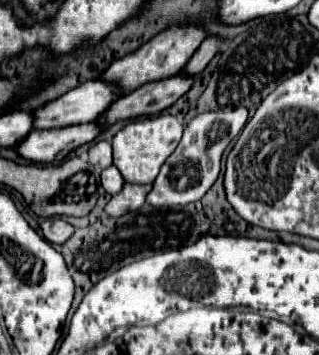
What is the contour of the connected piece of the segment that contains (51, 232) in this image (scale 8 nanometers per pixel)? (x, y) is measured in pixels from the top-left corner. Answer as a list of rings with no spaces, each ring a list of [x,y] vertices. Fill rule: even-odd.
[[[50,218],[50,220],[44,220],[42,222],[42,232],[44,232],[44,238],[52,244],[64,244],[72,234],[74,234],[74,228],[64,222],[62,218]]]

